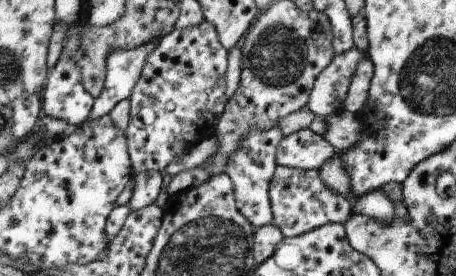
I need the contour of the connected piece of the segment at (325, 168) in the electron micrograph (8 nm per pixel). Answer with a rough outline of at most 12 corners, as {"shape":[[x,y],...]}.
{"shape":[[336,151],[318,169],[320,180],[351,207],[350,177]]}

